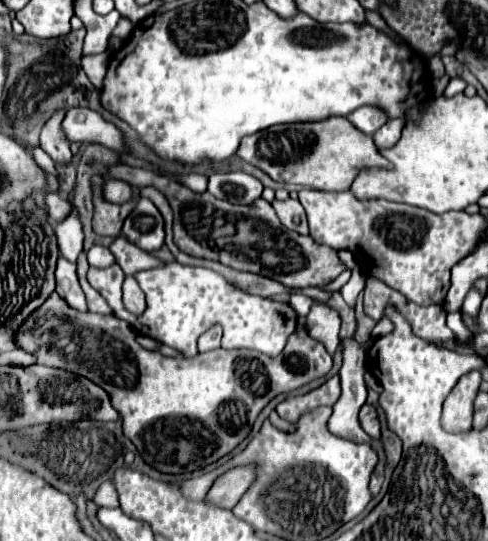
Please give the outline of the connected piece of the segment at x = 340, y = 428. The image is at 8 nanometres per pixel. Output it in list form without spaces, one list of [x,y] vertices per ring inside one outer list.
[[[345,339],[345,341],[343,341],[343,367],[341,367],[341,373],[339,373],[343,393],[341,393],[339,401],[335,403],[335,407],[333,407],[333,415],[329,417],[329,431],[331,431],[333,435],[337,435],[337,437],[345,437],[345,439],[351,439],[351,441],[355,441],[355,443],[373,443],[373,447],[379,451],[379,455],[385,455],[381,441],[369,437],[369,435],[361,429],[361,425],[359,425],[359,421],[357,421],[357,413],[359,413],[361,405],[363,405],[365,399],[367,399],[367,387],[365,387],[363,375],[365,375],[365,345],[359,345],[359,343],[355,343],[353,339]]]

